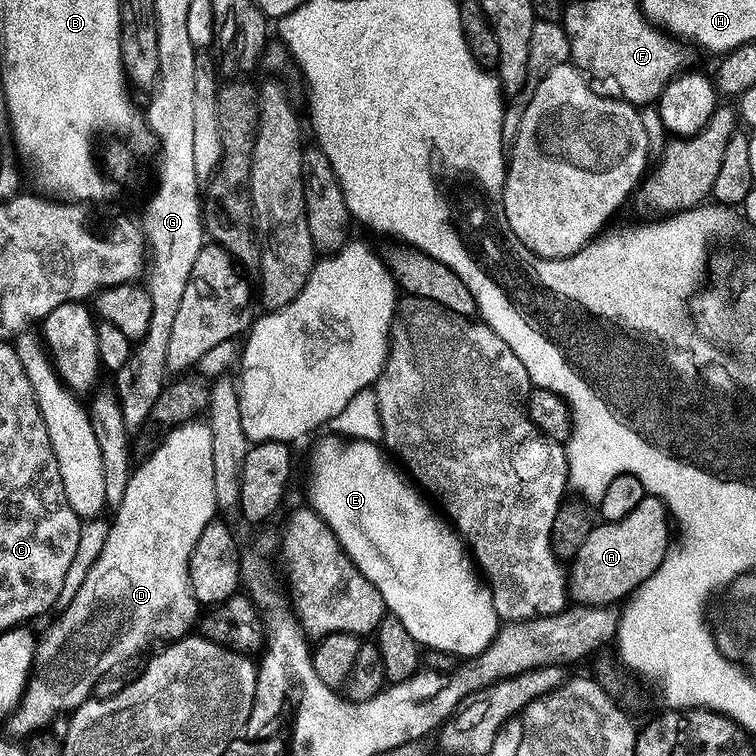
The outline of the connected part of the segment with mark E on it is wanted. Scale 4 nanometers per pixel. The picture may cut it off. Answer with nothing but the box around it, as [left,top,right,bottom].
[307,434,502,658]

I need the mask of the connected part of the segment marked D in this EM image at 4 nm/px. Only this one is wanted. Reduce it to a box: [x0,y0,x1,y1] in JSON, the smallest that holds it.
[7,422,218,738]

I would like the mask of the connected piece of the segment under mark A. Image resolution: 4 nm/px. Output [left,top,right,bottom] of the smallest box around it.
[566,494,670,606]

